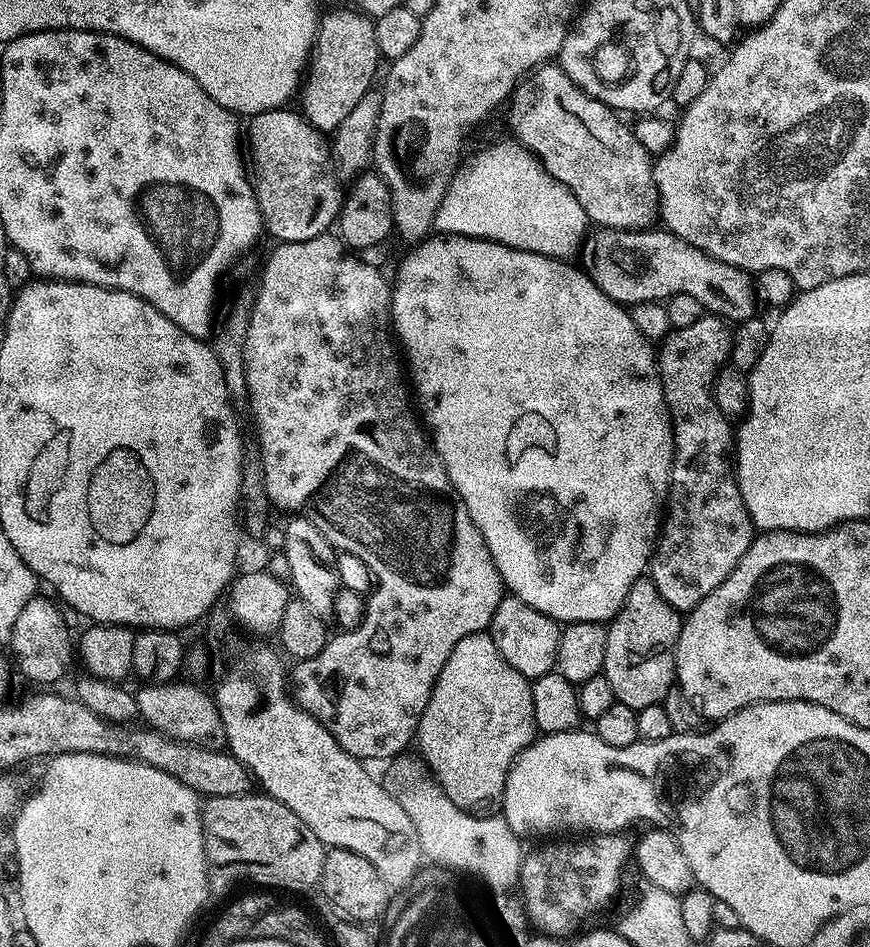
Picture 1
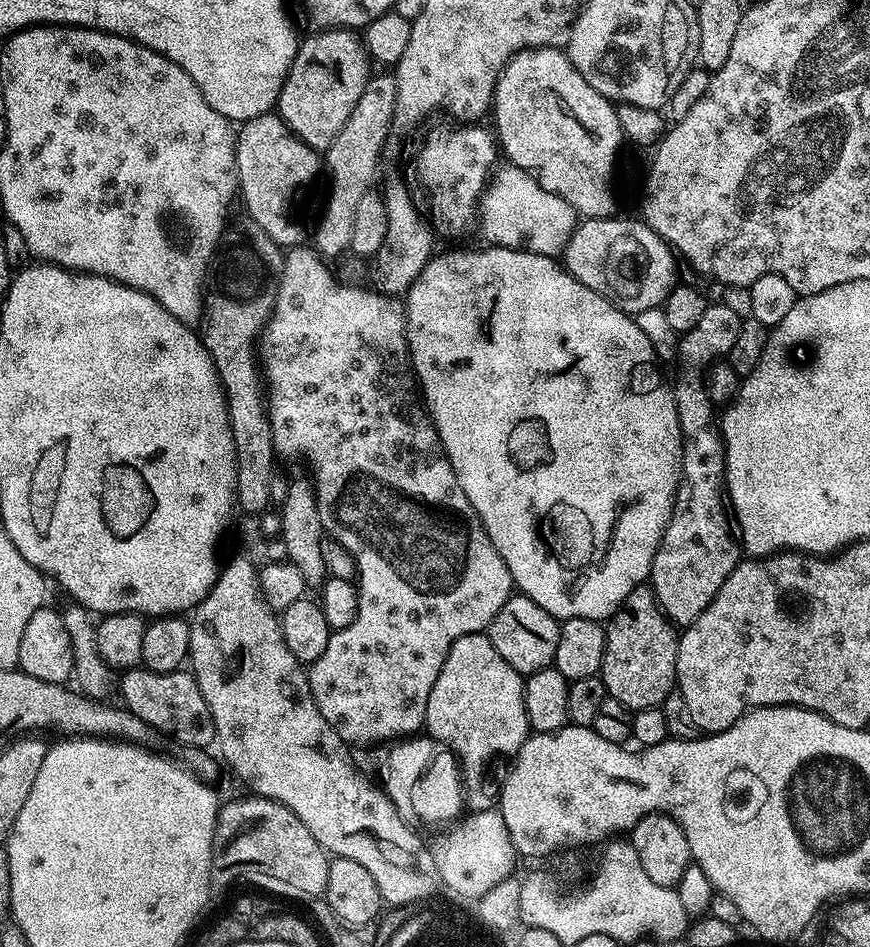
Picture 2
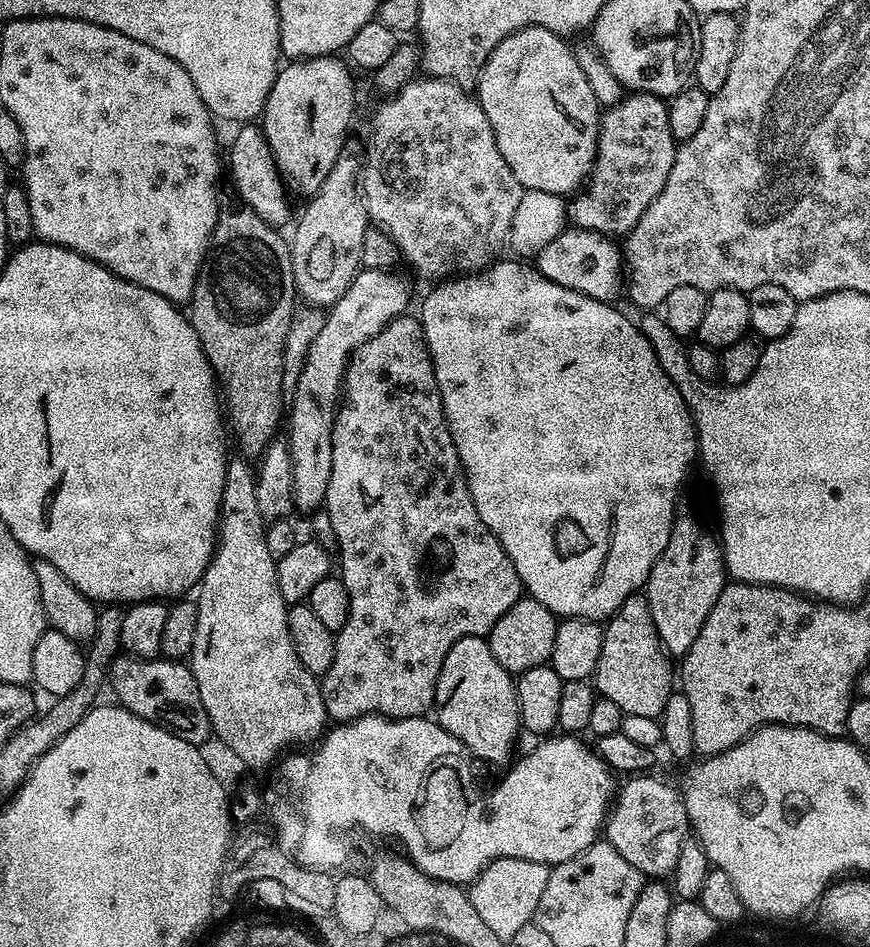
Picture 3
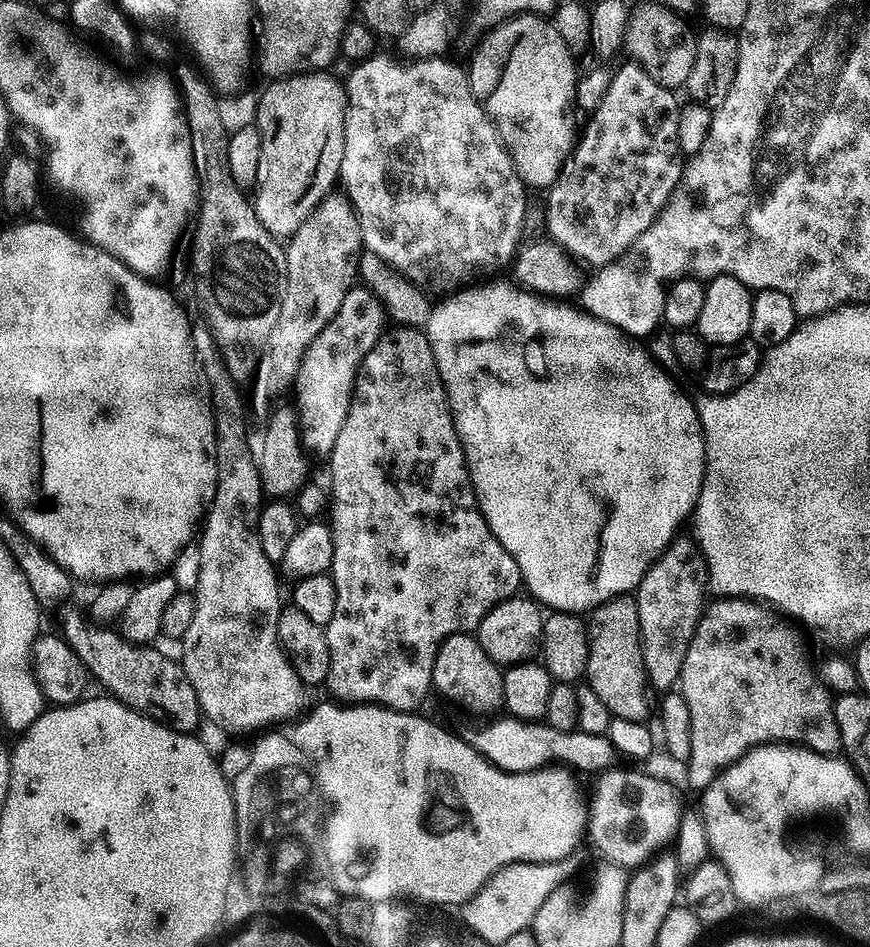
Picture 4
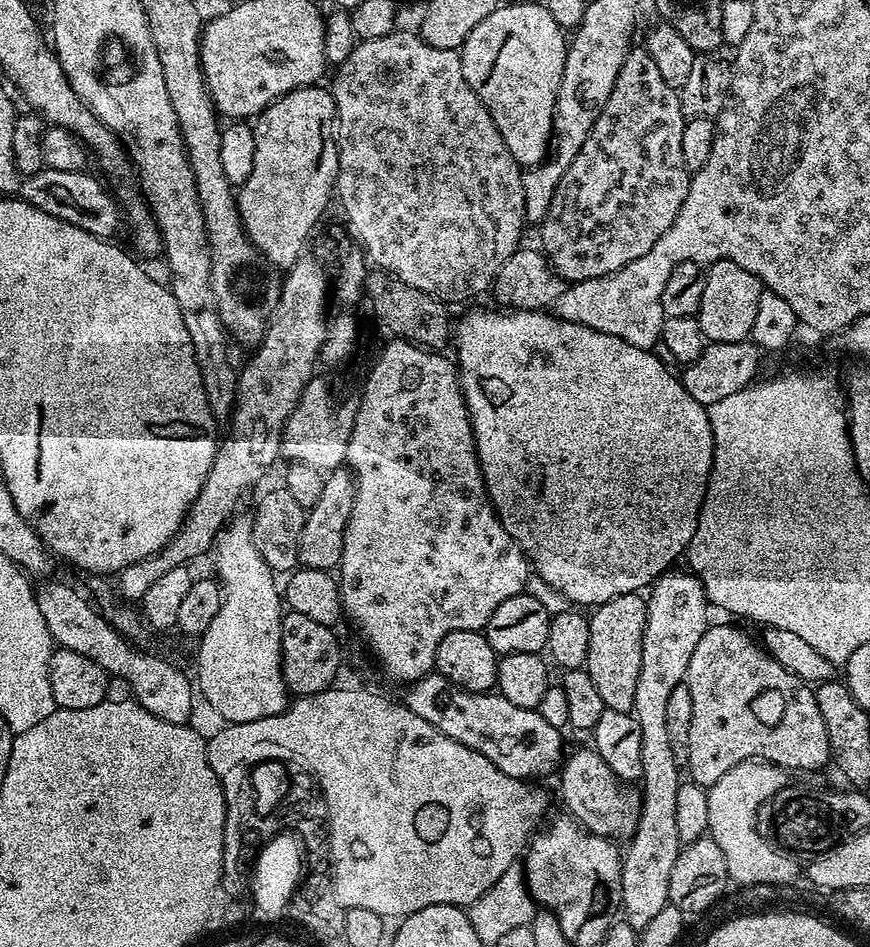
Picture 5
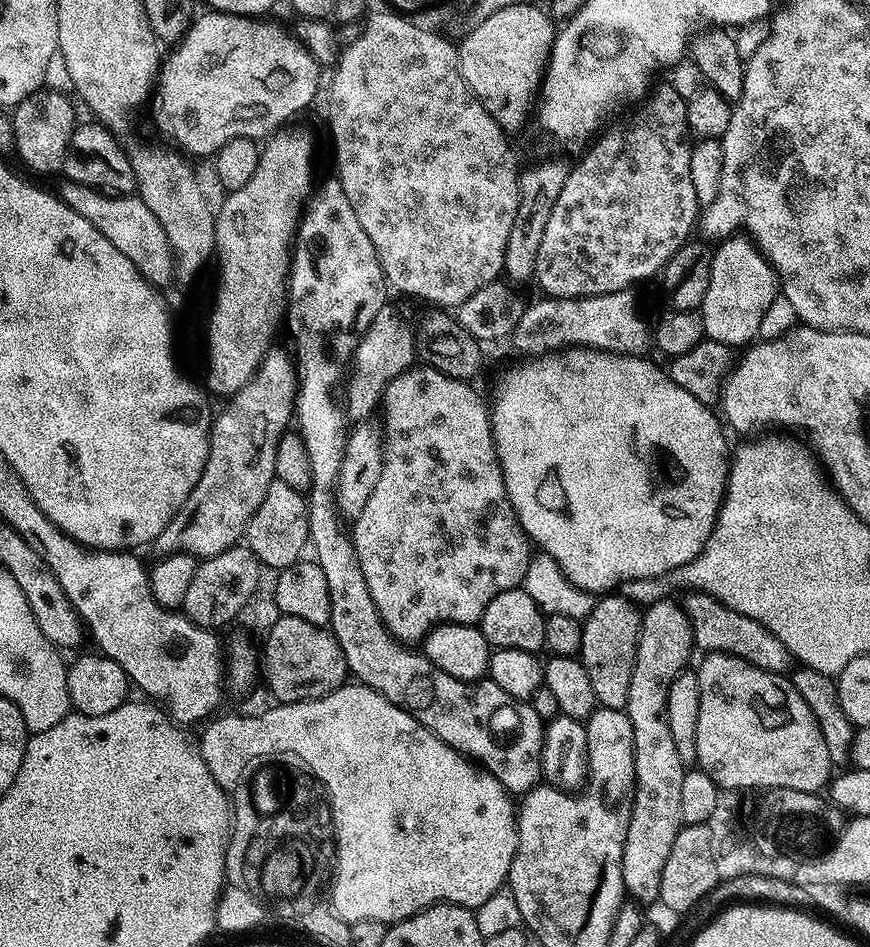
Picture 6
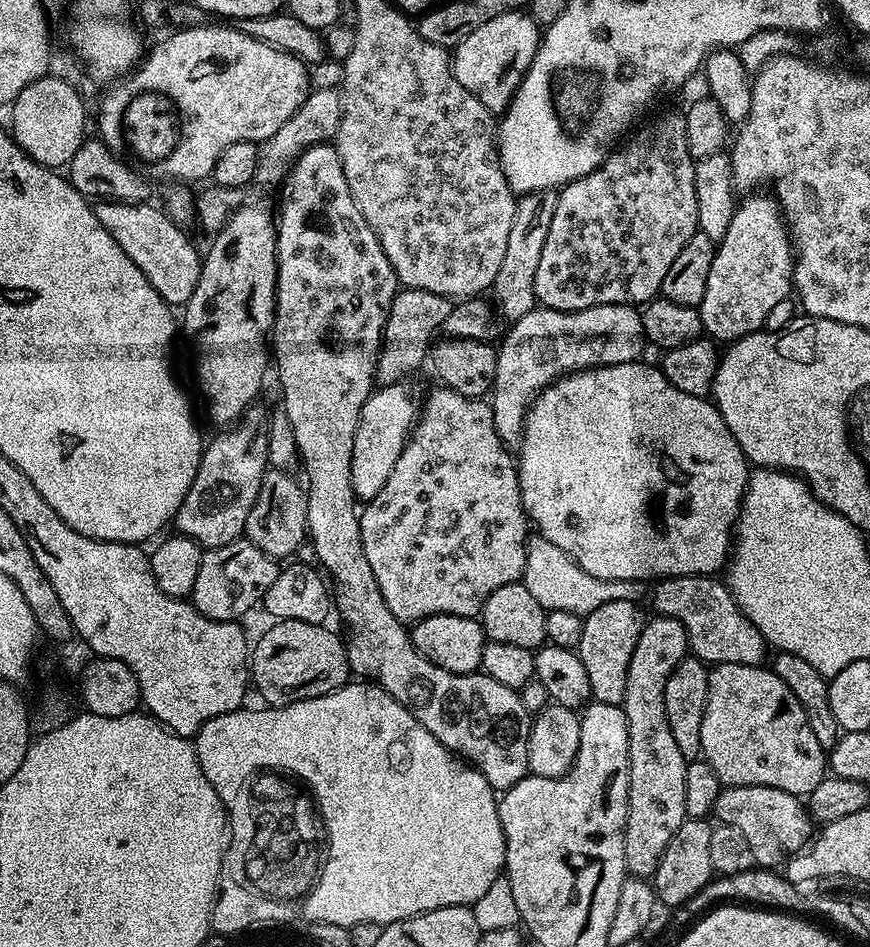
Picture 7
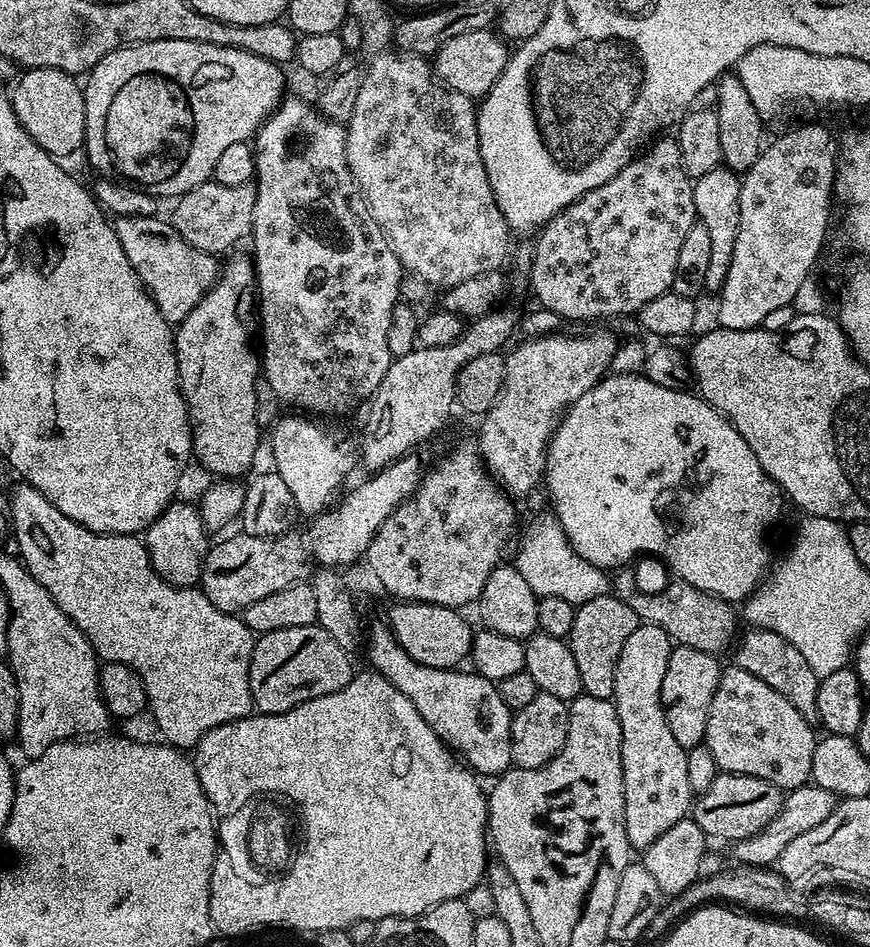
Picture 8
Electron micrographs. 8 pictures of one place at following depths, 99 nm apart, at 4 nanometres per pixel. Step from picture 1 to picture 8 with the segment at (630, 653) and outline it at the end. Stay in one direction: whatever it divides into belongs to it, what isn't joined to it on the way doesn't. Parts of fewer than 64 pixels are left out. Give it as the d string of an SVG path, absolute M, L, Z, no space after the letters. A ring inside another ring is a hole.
M613 594L590 598L590 602L577 607L574 630L570 630L567 641L582 677L583 695L603 700L612 700L615 697L616 671L622 646L626 646L626 638L634 634L641 622L638 614Z

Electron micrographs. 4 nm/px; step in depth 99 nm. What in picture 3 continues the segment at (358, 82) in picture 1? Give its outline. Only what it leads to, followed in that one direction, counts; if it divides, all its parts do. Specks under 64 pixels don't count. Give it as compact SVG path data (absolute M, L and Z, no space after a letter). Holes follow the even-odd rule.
M336 54L309 56L285 63L270 86L262 113L262 131L277 168L305 194L316 192L326 182L326 174L346 148L344 139L356 108L356 88L352 85L353 69L340 58Z

